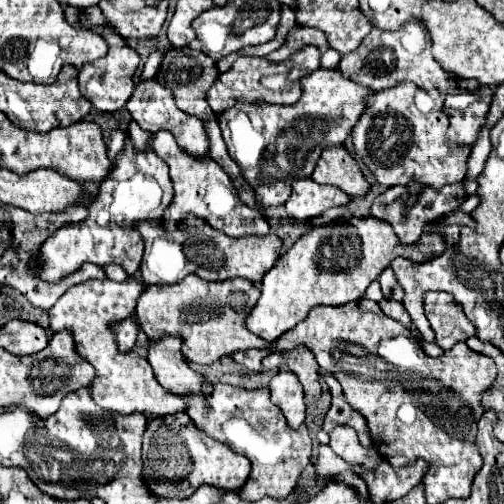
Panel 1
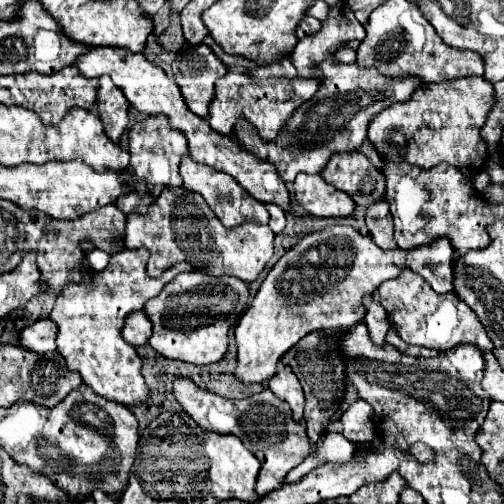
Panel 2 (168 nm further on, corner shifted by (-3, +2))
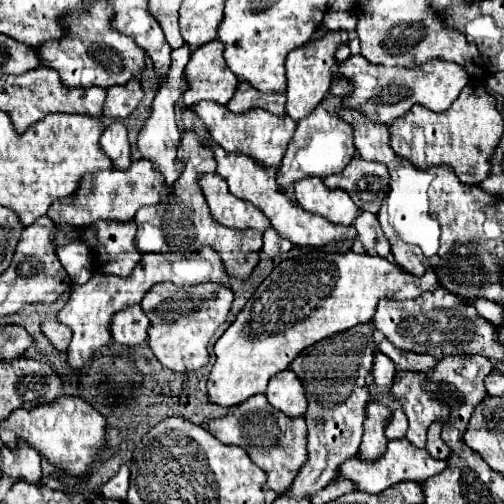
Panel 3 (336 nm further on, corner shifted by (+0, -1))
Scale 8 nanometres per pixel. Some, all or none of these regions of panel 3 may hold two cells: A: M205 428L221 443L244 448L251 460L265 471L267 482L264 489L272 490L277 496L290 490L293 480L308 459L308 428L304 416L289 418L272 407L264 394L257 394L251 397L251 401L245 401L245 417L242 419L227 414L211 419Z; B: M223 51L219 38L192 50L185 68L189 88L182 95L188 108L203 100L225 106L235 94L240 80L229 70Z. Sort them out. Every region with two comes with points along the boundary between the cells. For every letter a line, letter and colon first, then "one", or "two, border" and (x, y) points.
A: one
B: one

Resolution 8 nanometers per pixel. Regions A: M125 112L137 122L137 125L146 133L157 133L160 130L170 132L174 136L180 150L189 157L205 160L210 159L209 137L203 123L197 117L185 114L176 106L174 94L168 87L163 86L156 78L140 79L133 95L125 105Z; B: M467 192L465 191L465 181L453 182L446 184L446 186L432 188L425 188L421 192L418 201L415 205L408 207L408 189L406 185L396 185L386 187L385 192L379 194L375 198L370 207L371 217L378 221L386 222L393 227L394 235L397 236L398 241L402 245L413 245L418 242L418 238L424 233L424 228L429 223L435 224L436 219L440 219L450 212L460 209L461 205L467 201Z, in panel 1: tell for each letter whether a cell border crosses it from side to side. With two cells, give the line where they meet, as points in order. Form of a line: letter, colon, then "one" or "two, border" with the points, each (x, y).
A: one
B: one

